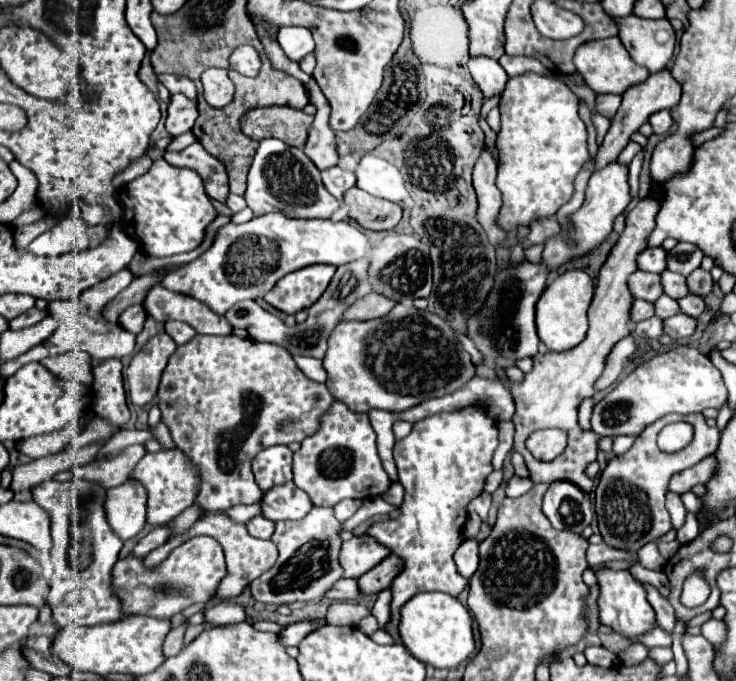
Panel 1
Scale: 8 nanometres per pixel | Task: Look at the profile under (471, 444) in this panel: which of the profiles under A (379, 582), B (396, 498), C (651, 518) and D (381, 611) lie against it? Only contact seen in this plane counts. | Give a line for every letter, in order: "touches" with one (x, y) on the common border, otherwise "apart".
A: touches (400, 570)
B: touches (404, 492)
C: apart
D: touches (389, 607)

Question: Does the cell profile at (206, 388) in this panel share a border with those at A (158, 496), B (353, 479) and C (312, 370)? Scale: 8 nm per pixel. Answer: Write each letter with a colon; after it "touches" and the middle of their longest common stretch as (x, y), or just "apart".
A: touches (196, 471)
B: touches (320, 422)
C: touches (304, 372)

